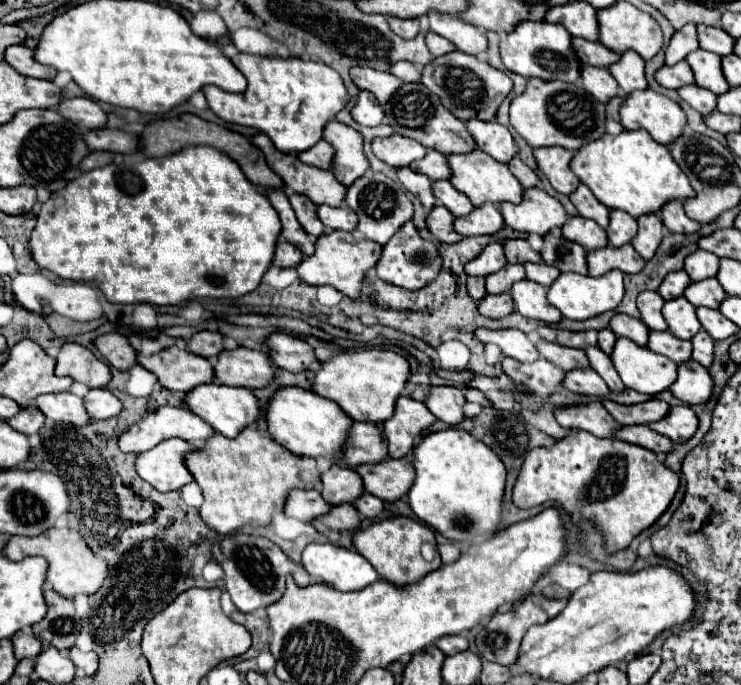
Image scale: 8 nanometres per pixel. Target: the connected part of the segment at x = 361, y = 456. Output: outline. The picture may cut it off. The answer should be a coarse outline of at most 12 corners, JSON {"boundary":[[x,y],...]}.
{"boundary":[[382,422],[352,426],[346,464],[388,460]]}

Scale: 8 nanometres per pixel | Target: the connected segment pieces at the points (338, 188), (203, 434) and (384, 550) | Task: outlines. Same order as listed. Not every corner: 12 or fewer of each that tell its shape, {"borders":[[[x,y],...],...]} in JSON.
{"borders":[[[264,134],[252,136],[288,192],[340,206],[346,188],[330,170],[302,164]],[[160,406],[118,438],[122,452],[182,438],[200,446],[216,430],[192,410]],[[404,516],[358,530],[356,552],[386,582],[420,582],[442,564],[422,558],[436,544],[426,524]]]}

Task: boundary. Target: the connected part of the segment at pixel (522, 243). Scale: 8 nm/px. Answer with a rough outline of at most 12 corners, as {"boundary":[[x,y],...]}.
{"boundary":[[508,238],[502,242],[506,260],[540,262],[540,254],[528,240]]}

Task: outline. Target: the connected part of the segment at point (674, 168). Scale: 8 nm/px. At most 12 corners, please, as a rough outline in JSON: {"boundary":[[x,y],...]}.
{"boundary":[[646,130],[584,144],[570,170],[634,218],[696,194]]}

